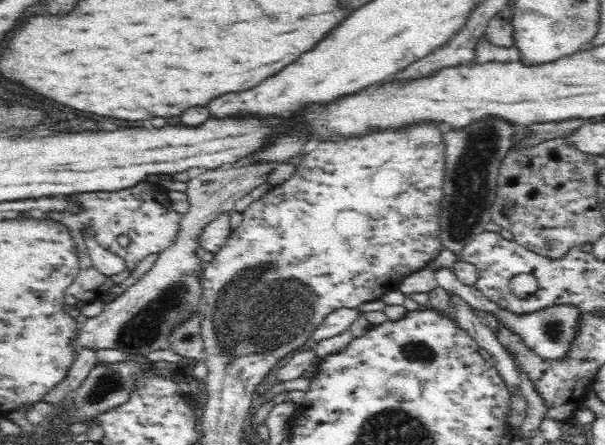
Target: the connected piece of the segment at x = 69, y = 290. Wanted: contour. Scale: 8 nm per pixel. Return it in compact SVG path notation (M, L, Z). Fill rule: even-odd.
M139 183L113 192L97 191L81 193L81 195L77 193L75 197L79 197L79 201L82 201L84 208L76 214L67 215L65 213L63 215L63 213L57 213L57 219L61 219L70 229L80 256L81 270L63 291L63 297L65 297L66 301L74 300L78 303L79 293L84 291L100 293L101 287L113 283L108 278L108 275L100 273L92 264L86 245L87 238L93 238L100 246L122 257L125 262L125 267L123 267L125 273L130 273L146 255L150 253L158 254L165 247L175 243L180 233L181 214L167 205L167 203L161 203L161 201L153 199L151 188L152 186ZM121 234L128 235L131 240L126 247L122 247L117 243L116 237Z

